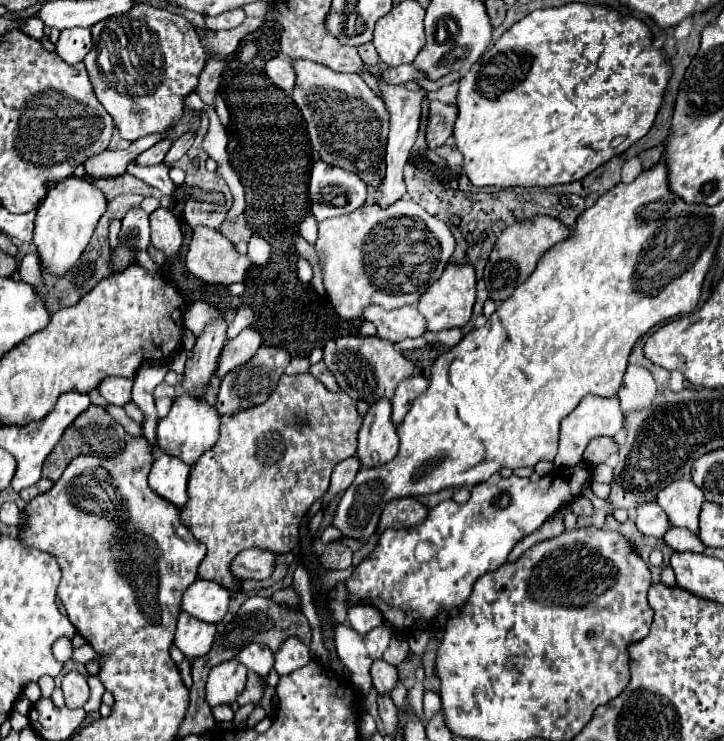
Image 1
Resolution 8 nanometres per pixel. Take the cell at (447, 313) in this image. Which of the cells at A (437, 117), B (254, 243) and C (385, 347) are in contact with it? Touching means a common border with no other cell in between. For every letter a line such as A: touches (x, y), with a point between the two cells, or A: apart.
A: apart
B: apart
C: apart

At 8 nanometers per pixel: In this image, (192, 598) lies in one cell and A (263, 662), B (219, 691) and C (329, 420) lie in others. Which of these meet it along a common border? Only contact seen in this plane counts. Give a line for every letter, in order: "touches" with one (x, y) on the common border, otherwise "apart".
A: apart
B: apart
C: touches (217, 583)

